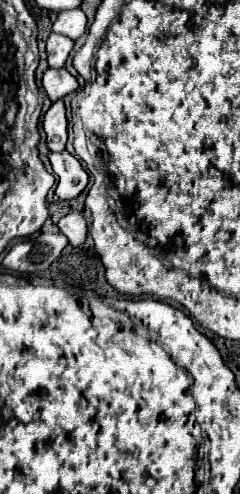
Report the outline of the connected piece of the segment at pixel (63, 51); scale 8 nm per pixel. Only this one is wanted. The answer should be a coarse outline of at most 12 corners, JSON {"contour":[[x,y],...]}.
{"contour":[[50,34],[46,44],[48,64],[64,68],[74,42]]}

